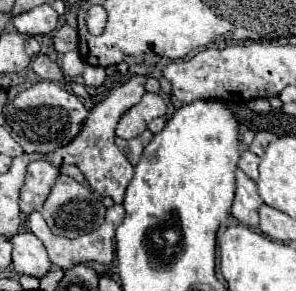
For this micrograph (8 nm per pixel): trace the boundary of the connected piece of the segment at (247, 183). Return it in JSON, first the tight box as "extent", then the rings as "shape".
{"extent":[232,169,264,227],"shape":[[[236,169],[236,197],[232,205],[232,215],[248,227],[258,227],[258,209],[264,201],[258,195],[256,183]]]}

